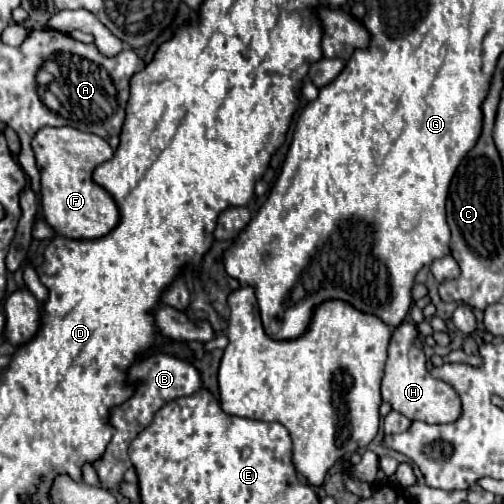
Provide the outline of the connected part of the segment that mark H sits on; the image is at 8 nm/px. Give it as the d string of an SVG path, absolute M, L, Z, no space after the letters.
M404 321L400 328L394 330L382 378L382 400L390 402L396 412L408 416L410 420L422 420L428 424L446 424L458 420L462 412L462 402L458 392L450 384L436 380L428 374L426 356L422 348L414 346L414 340L416 340L416 328L412 323Z

